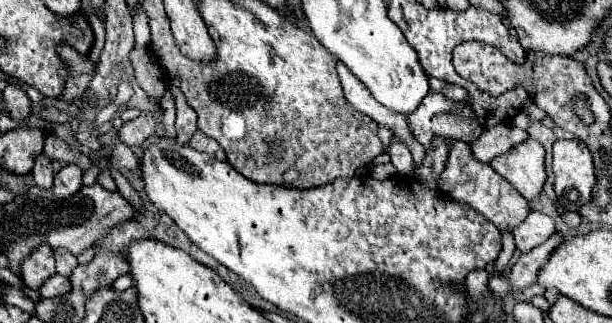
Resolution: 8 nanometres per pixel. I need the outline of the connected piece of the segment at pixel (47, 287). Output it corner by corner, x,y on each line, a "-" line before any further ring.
55,274
55,276
51,276
49,280
45,280
45,282
41,284
39,294
41,294
43,298
53,298
53,296
63,296
69,288
71,288
71,286
69,286
69,278

